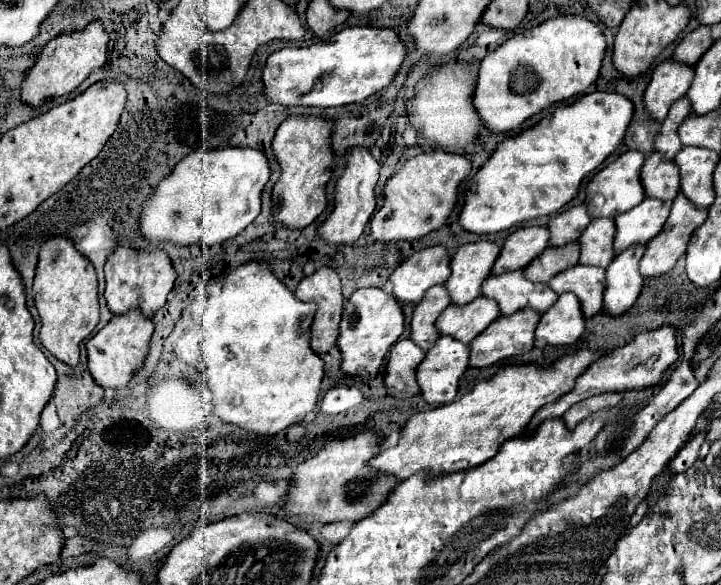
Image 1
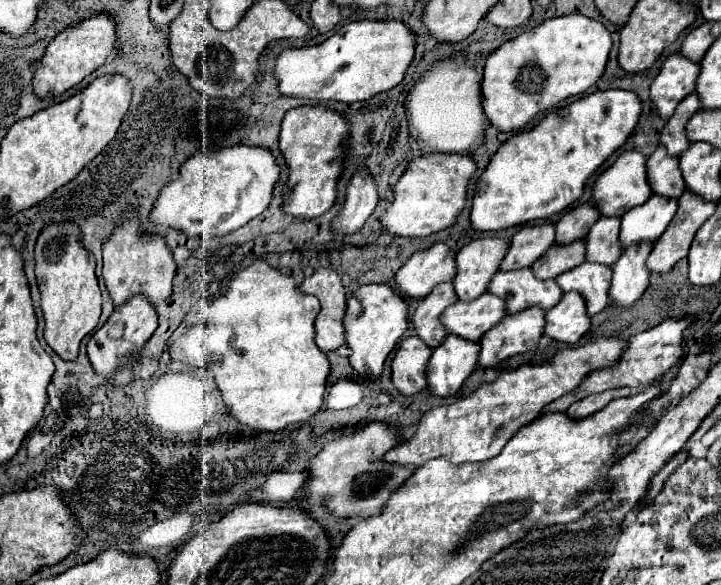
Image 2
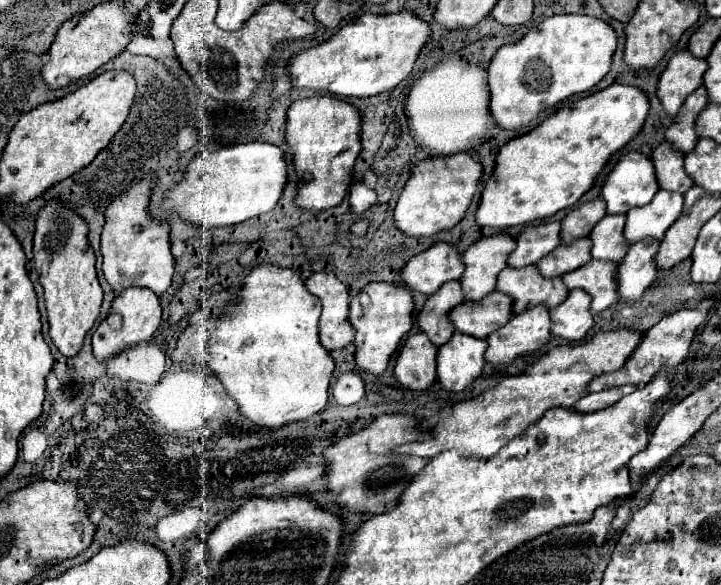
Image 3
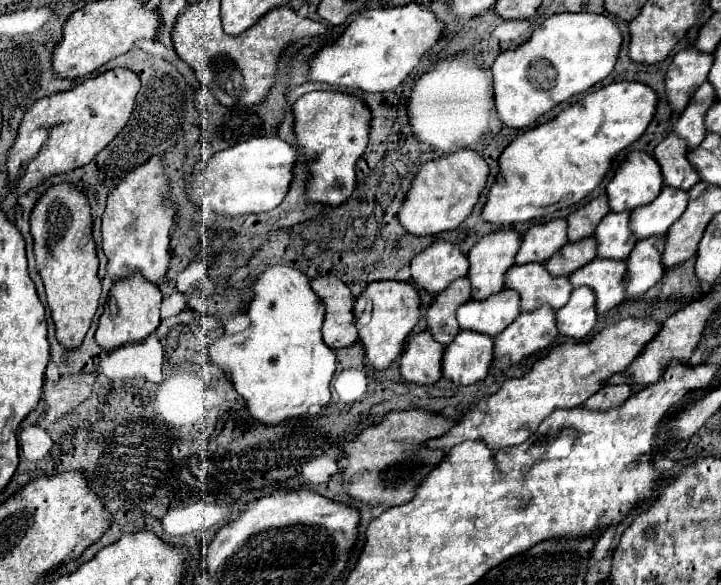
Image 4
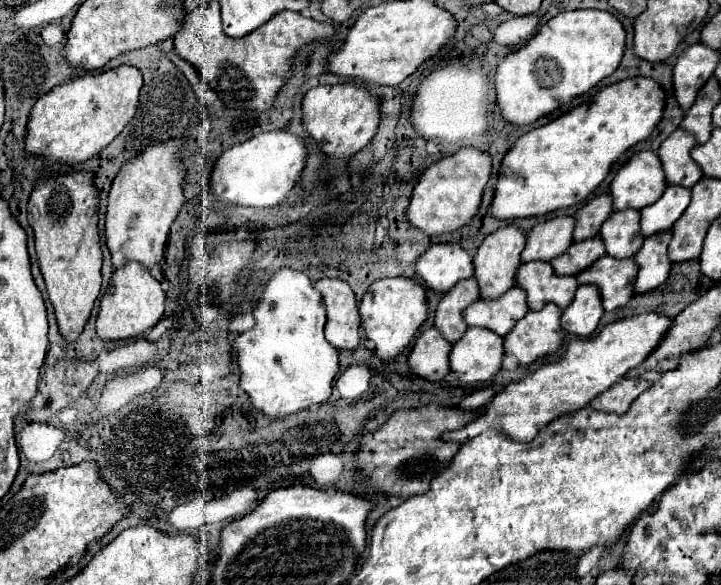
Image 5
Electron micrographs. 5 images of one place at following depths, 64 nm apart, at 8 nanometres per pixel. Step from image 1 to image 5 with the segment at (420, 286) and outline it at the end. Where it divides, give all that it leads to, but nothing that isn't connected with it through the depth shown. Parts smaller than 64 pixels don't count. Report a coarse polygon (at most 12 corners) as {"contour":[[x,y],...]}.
{"contour":[[432,244],[416,274],[434,292],[448,292],[474,274],[458,244]]}

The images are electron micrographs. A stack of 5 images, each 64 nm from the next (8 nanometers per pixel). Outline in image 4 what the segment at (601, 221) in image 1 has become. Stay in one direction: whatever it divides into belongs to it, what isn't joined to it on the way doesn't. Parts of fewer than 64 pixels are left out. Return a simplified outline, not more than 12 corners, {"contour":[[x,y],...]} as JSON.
{"contour":[[608,212],[594,238],[596,254],[626,260],[638,242],[630,212]]}

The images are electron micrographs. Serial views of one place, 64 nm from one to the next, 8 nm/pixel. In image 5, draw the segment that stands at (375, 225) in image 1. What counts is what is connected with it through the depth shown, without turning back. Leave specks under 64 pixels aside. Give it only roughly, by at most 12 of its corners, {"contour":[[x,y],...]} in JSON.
{"contour":[[478,148],[430,164],[406,208],[428,236],[478,212],[492,172]]}

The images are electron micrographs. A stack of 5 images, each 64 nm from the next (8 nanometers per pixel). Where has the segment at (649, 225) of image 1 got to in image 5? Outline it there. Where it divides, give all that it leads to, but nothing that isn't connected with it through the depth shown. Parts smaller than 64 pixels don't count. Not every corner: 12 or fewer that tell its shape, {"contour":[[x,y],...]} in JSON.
{"contour":[[666,186],[656,204],[640,210],[648,238],[666,232],[690,204],[690,190]]}

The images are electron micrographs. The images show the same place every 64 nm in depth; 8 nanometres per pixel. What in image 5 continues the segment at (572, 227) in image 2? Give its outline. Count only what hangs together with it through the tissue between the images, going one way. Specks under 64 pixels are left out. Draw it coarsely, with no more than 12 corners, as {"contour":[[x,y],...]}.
{"contour":[[610,194],[576,210],[574,240],[598,234],[612,212]]}

